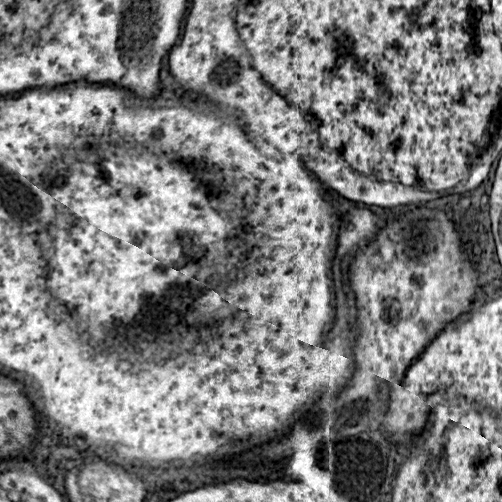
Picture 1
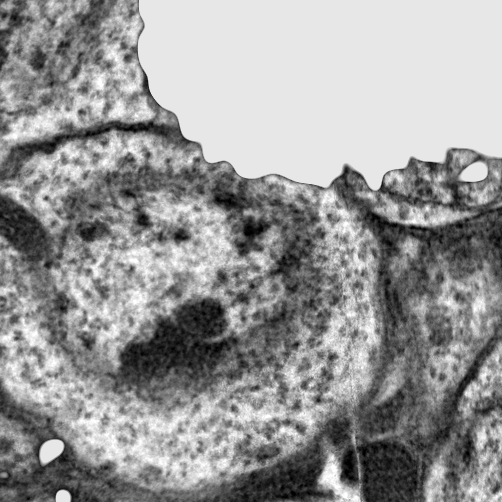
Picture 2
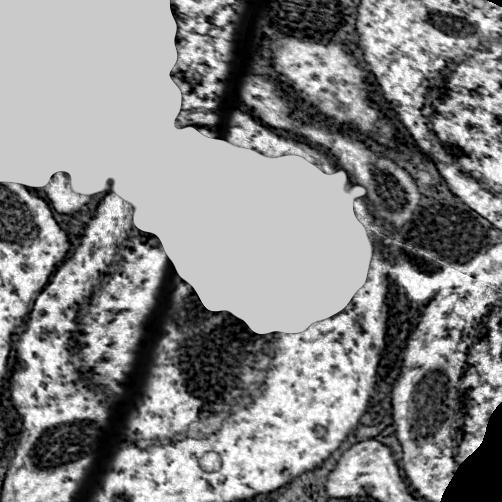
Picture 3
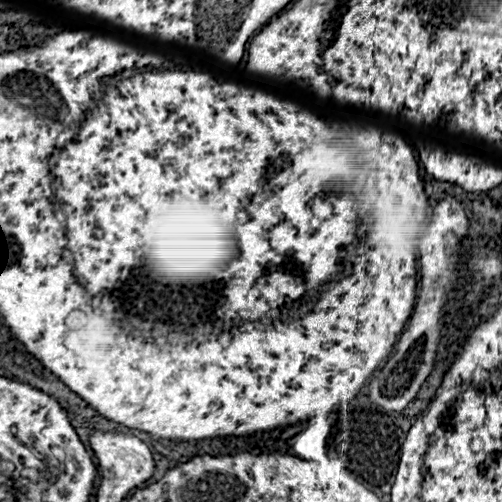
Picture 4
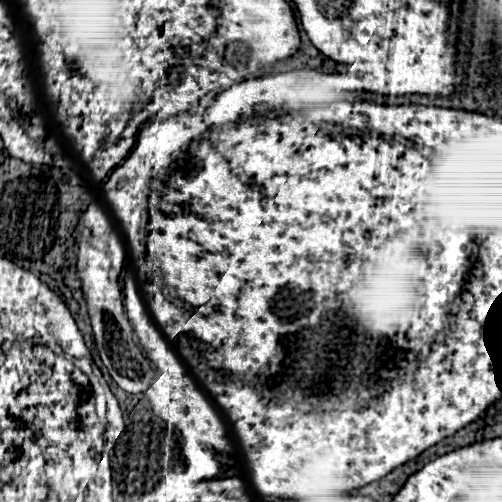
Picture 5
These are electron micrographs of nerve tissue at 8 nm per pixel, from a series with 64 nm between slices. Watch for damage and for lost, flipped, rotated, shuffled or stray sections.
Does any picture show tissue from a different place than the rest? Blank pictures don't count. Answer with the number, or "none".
none

